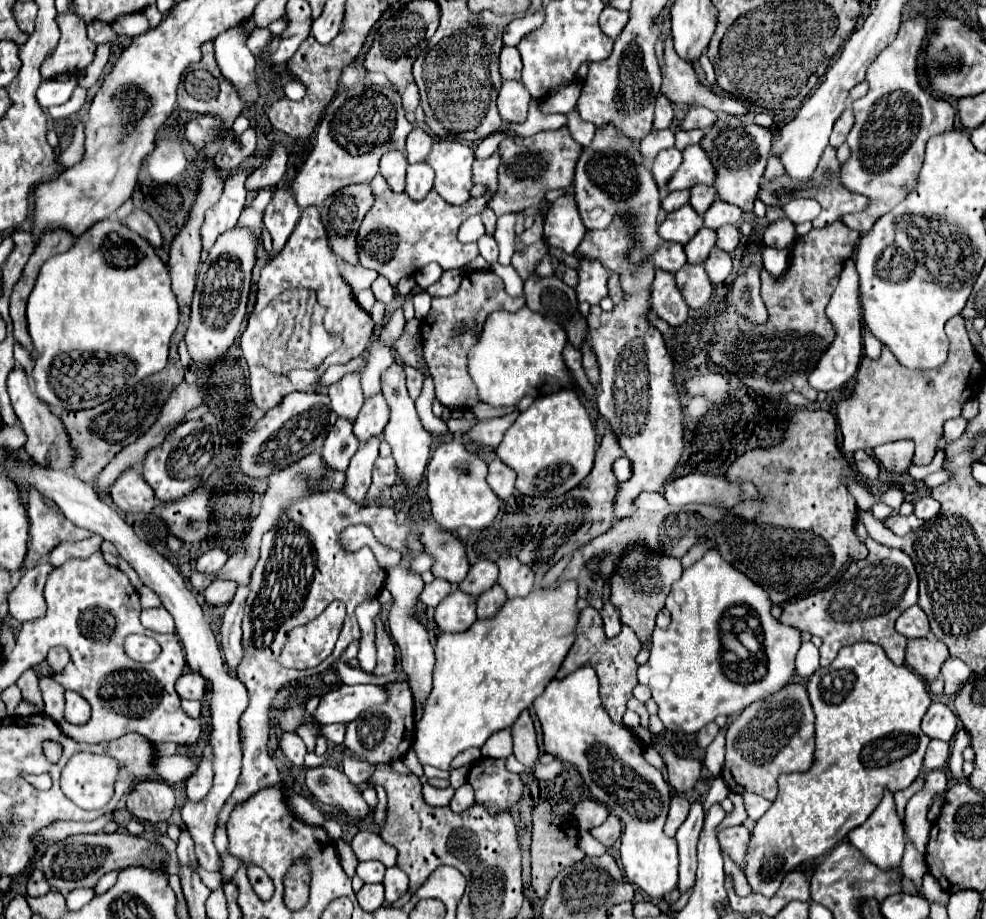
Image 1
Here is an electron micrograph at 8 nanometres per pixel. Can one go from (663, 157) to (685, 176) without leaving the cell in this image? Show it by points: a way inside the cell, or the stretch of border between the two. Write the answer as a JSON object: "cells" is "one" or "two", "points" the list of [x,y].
{"cells":"two","points":[[664,192],[666,183],[668,183],[670,177],[672,177],[672,175],[678,170],[678,167],[680,167],[680,165],[682,164],[682,152]]}

